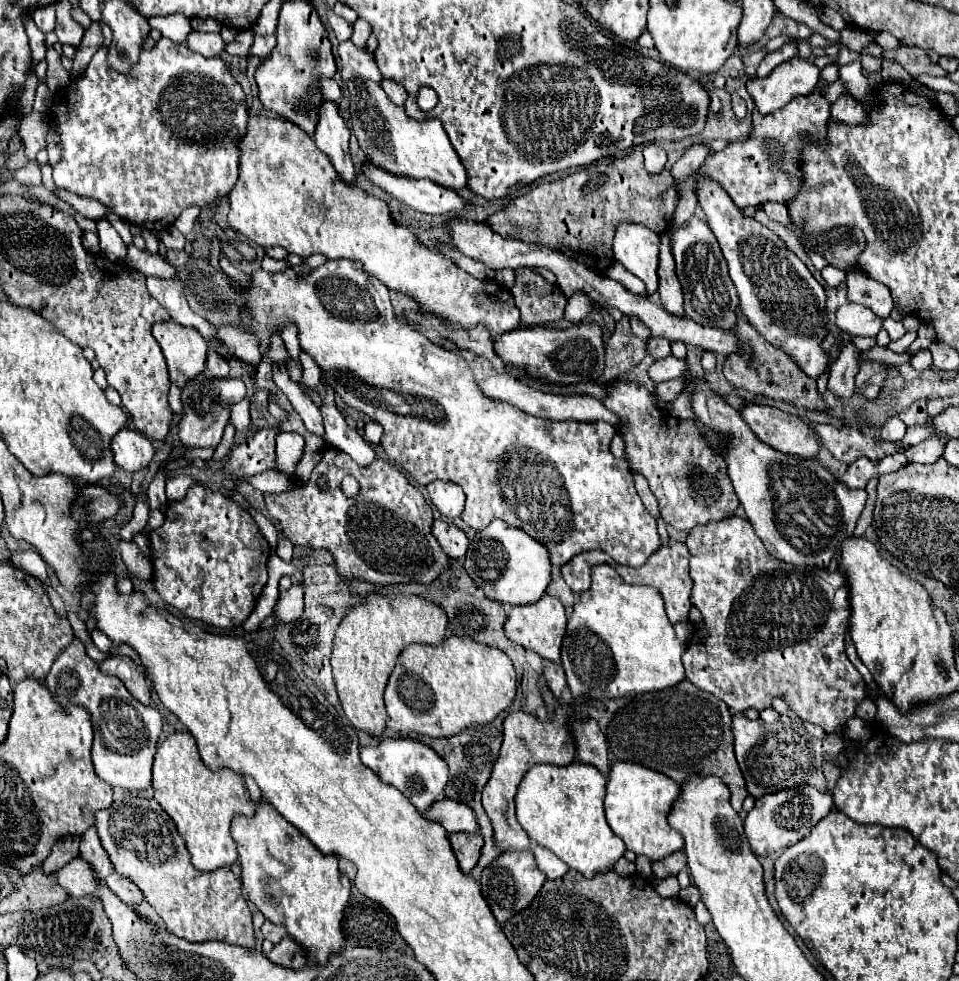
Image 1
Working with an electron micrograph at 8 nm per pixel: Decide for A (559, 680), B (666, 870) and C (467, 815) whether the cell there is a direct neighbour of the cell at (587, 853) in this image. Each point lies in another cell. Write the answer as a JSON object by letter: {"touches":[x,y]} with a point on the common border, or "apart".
{"A":"apart","B":"apart","C":"apart"}

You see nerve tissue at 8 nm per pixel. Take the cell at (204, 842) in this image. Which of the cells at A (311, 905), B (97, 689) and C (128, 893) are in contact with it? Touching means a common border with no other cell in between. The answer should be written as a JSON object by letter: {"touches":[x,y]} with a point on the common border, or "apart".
{"A":{"touches":[230,830]},"B":{"touches":[152,766]},"C":"apart"}

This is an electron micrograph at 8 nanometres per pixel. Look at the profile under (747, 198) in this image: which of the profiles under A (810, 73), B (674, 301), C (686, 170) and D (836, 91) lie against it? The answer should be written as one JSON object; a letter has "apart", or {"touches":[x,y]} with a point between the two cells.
{"A":{"touches":[786,103]},"B":"apart","C":{"touches":[703,162]},"D":{"touches":[824,93]}}

